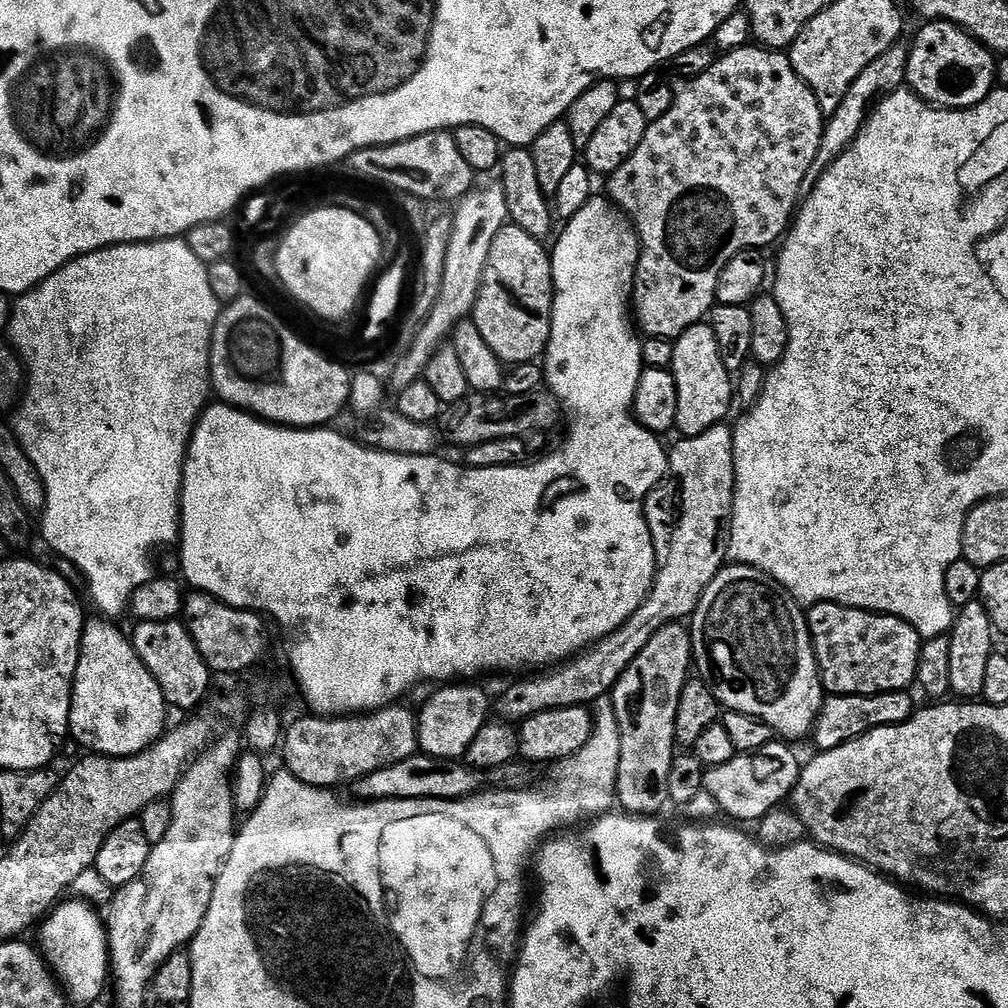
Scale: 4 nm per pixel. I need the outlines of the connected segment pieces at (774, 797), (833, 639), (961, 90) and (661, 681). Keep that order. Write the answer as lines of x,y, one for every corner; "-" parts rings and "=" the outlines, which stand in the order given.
774,740
761,748
757,754
738,754
722,766
707,769
702,782
703,791
706,794
708,792
723,812
730,817
742,822
758,822
766,813
777,809
781,805
779,803
783,799
785,801
796,788
802,764
801,761
798,762
797,756
789,748
791,747
787,743
=
814,604
807,609
806,615
825,693
873,696
883,692
902,692
916,684
922,641
918,630
905,620
841,604
=
930,20
923,27
908,48
907,87
933,106
953,110
975,108
997,87
997,57
949,20
=
683,623
667,624
630,662
630,666
620,675
620,680
613,686
610,699
616,717
620,723
620,761
618,762
618,778
616,779
615,799
625,813
634,816
655,817
663,804
669,803
668,779
673,757
677,755
676,719
678,718
678,702
685,684
690,679
690,669
693,667
692,634

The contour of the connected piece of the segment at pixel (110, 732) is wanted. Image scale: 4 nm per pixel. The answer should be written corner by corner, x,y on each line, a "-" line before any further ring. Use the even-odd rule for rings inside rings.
104,618
89,619
84,625
84,637
80,643
80,657
76,677
72,683
72,709
68,719
71,739
81,749
102,756
137,756
156,743
164,735
168,705
157,679
138,658
131,639
115,628
115,623

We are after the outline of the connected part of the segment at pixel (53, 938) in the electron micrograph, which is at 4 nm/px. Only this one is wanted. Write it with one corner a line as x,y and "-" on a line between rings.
67,899
43,919
40,952
52,969
65,997
80,1006
94,1003
110,976
107,927
99,911
85,900

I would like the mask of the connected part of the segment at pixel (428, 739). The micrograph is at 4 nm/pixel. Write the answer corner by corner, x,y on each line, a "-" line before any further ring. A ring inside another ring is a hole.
440,686
436,693
425,702
421,708
418,708
418,719
416,721
416,733
420,739
419,751
425,756
442,758
443,760
460,760
467,757
470,742
478,738
486,728
484,723
490,716
490,700
480,688
456,688
460,686

